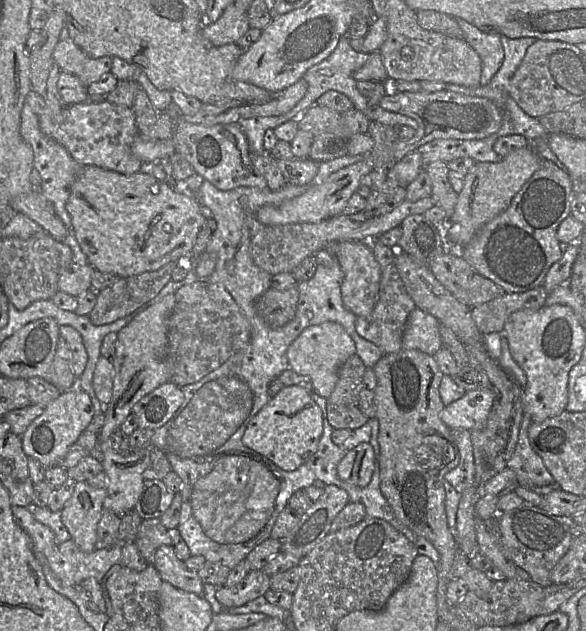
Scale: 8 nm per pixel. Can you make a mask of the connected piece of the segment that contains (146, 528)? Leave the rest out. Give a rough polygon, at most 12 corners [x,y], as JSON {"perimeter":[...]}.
{"perimeter":[[160,518],[143,519],[135,543],[148,564],[172,545]]}

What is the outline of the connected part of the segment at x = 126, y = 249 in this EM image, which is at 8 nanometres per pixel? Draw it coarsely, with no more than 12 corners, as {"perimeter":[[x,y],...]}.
{"perimeter":[[83,166],[66,209],[88,264],[191,255],[210,213],[141,173]]}

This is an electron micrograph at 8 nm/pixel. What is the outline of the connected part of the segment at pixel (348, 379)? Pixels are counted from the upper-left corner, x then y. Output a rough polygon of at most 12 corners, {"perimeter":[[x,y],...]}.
{"perimeter":[[356,354],[340,367],[326,403],[334,429],[356,430],[366,369]]}

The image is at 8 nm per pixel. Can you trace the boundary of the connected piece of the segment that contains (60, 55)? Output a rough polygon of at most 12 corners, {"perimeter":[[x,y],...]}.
{"perimeter":[[71,38],[60,40],[53,59],[85,87],[111,71],[112,58],[92,58]]}

